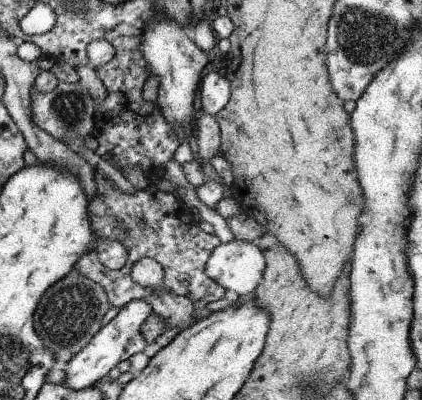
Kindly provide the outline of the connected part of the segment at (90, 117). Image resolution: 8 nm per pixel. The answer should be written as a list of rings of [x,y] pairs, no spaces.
[[[79,82],[58,83],[51,91],[41,93],[32,88],[29,93],[29,111],[31,111],[31,121],[33,125],[48,133],[49,137],[61,141],[63,145],[77,143],[85,139],[87,135],[93,134],[94,126],[94,105],[87,89]]]

